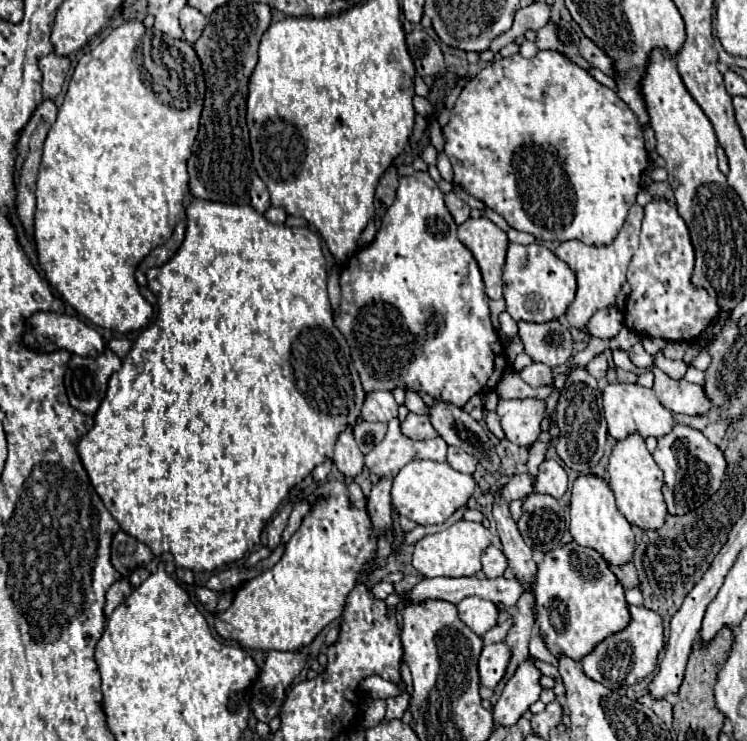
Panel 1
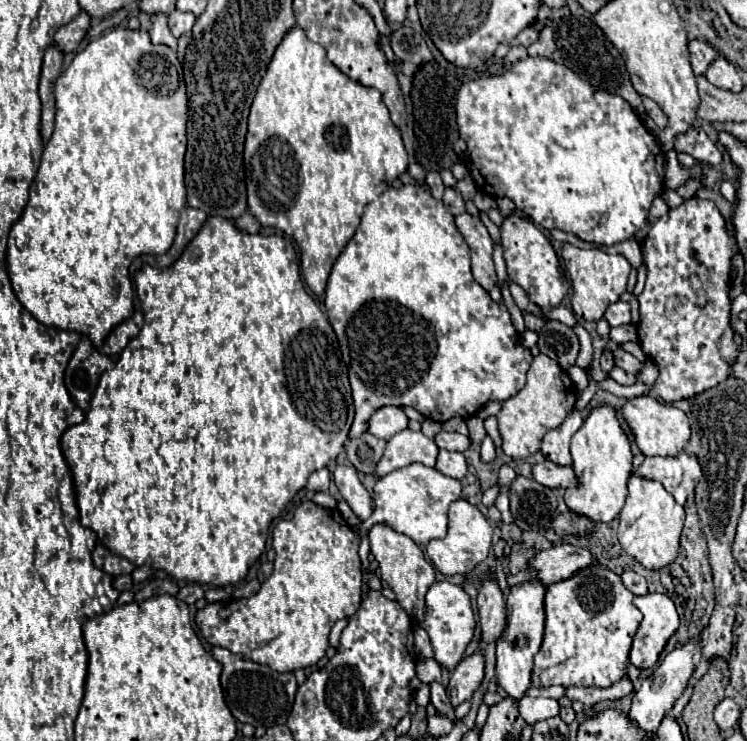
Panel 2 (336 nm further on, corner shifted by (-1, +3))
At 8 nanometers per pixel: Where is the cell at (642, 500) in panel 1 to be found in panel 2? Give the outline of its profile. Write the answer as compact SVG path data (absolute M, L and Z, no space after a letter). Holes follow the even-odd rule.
M631 474L627 480L627 502L619 514L619 542L627 554L639 560L645 568L657 570L669 566L679 550L679 536L685 522L683 506L677 506L673 496L655 480Z

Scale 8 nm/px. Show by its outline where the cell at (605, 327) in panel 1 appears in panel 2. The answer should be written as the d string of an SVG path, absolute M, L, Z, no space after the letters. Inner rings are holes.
M615 302L615 304L611 304L609 308L607 308L607 312L605 312L605 318L607 318L607 322L609 322L609 326L613 328L613 326L623 326L623 324L629 324L629 320L631 320L631 314L629 314L629 304L627 302Z

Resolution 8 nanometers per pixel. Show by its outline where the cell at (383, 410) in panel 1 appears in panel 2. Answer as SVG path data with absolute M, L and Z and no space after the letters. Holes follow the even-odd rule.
M383 406L369 420L369 432L377 438L389 440L393 434L407 428L407 416L399 406Z

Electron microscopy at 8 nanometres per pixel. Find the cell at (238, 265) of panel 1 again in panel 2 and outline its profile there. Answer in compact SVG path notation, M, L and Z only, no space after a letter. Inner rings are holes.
M221 216L207 218L197 236L183 250L181 258L169 268L153 268L145 264L135 274L135 290L145 318L141 332L121 352L115 368L101 376L85 420L71 426L61 438L61 448L65 460L69 462L69 468L73 470L73 480L77 486L81 524L91 528L109 550L113 548L113 552L131 560L135 566L151 564L153 568L169 572L177 580L191 580L215 586L237 584L245 578L249 566L265 550L273 518L279 516L285 504L307 484L309 474L315 472L315 460L309 450L309 444L315 442L315 432L343 432L343 444L349 436L347 418L353 406L353 398L347 378L347 366L341 360L337 336L327 316L321 312L321 308L303 286L299 258L293 242L285 236L241 232L233 220ZM283 368L289 368L289 378L287 372L283 376ZM321 426L325 426L325 430ZM99 488L103 488L103 494L97 492Z

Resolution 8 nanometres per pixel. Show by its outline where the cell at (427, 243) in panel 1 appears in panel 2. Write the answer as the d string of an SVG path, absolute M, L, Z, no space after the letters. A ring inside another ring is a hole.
M419 184L389 188L367 204L355 236L333 264L325 308L349 370L355 402L351 438L359 438L367 430L371 414L387 404L413 406L425 418L445 422L455 416L467 418L489 400L505 402L521 390L533 360L531 352L519 344L507 308L495 304L475 282L469 246L457 230L453 214L431 196L429 188Z

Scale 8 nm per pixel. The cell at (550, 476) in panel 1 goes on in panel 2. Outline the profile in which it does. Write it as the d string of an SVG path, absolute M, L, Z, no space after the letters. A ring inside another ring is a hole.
M571 410L565 418L565 422L557 428L551 430L545 438L543 438L543 446L541 452L547 460L555 462L557 466L571 466L571 454L569 454L569 444L571 444L571 436L581 428L583 418L579 416L577 410Z

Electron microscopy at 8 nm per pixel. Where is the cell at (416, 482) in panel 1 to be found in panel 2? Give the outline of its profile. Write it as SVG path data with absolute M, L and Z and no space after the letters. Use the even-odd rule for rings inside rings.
M409 464L405 468L393 470L379 478L373 488L375 510L371 518L363 522L361 528L353 528L357 534L371 530L375 524L385 524L399 534L409 536L415 544L425 546L429 540L445 538L447 534L447 514L449 504L461 498L461 482L441 474L437 468L423 464Z

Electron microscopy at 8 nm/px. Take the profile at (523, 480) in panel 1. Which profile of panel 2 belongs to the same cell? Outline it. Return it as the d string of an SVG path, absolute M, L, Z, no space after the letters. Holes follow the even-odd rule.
M547 460L533 464L533 480L547 488L569 488L577 484L571 466L557 466Z

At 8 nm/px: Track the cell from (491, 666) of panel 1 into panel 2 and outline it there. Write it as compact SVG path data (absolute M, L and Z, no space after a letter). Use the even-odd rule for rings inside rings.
M481 652L465 656L459 662L459 666L451 672L451 680L447 686L447 694L453 706L459 706L463 700L471 700L471 696L483 682L483 670L485 670L485 660Z

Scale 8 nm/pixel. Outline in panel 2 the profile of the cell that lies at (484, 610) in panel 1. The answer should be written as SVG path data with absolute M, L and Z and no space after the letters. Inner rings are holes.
M435 582L427 596L425 596L425 630L431 638L433 644L433 652L435 652L435 660L439 664L443 664L445 668L453 670L457 666L457 662L463 658L467 644L473 640L475 634L475 612L471 606L471 598L469 594L463 590L463 586L455 586L451 582Z

